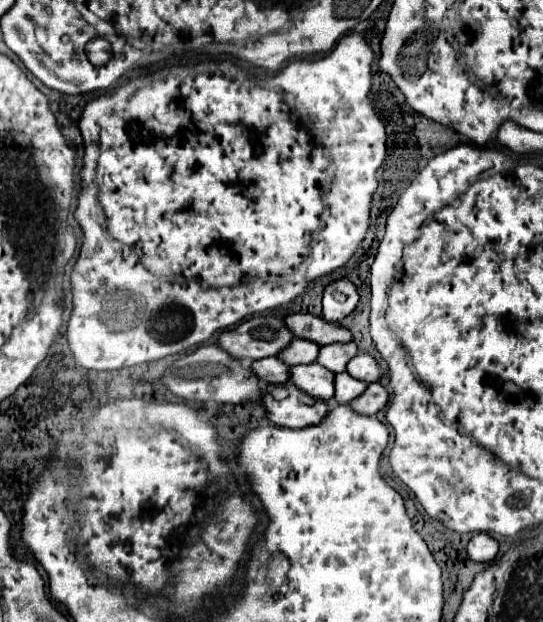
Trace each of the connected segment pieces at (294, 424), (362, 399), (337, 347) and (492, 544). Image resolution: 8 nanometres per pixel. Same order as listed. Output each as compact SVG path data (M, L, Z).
M290 381L286 385L270 385L264 393L264 407L272 423L288 429L320 425L330 413L328 401L304 393Z
M370 383L368 389L352 401L352 409L362 415L376 415L388 405L388 391L380 383Z
M354 341L352 343L332 343L332 345L324 345L320 349L318 363L334 373L342 373L342 371L346 371L348 361L356 355L358 355L358 349L356 349Z
M476 533L468 541L466 551L468 551L468 555L474 561L486 563L486 561L492 561L496 557L496 553L498 553L498 541L494 537L490 537L488 533Z

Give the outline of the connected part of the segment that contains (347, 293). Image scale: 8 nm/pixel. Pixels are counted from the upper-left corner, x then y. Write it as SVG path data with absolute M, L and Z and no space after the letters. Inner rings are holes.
M346 277L336 279L330 285L326 285L326 289L324 289L322 317L328 319L330 323L338 323L342 317L346 317L350 311L354 311L356 303L358 303L356 285Z

